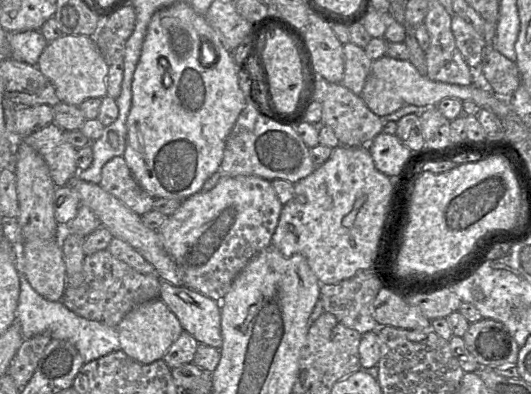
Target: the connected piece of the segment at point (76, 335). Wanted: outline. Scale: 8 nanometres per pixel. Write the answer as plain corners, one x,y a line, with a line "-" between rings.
19,275
20,293
16,320
24,339
47,332
52,339
69,341
77,349
84,363
96,360
121,349
116,328
85,319
70,311
62,301
49,301
39,295
24,275

